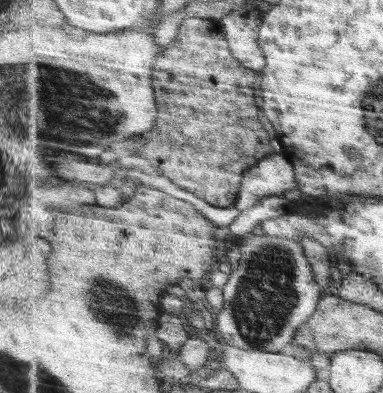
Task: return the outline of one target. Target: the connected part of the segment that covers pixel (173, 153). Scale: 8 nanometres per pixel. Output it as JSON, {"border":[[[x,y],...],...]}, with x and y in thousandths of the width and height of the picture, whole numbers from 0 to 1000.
{"border":[[[561,48],[486,51],[465,94],[426,125],[420,142],[410,148],[413,173],[405,168],[402,219],[413,234],[413,277],[428,290],[413,305],[413,336],[355,351],[376,361],[376,382],[363,382],[366,397],[428,427],[439,453],[554,524],[616,524],[642,438],[705,392],[721,392],[710,346],[679,310],[679,265],[668,244],[674,181],[632,168],[608,140],[587,66]]]}

